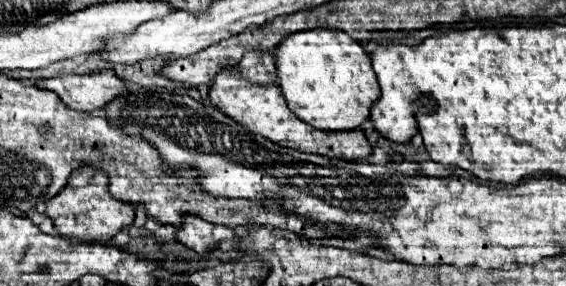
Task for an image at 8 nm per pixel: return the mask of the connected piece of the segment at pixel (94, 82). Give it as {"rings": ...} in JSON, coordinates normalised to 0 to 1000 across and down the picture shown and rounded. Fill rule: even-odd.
{"rings":[[[196,241],[164,248],[150,262],[111,255],[104,269],[69,276],[62,283],[62,297],[101,325],[108,360],[133,388],[178,381],[186,360],[193,360],[193,346],[224,318],[217,283]]]}

